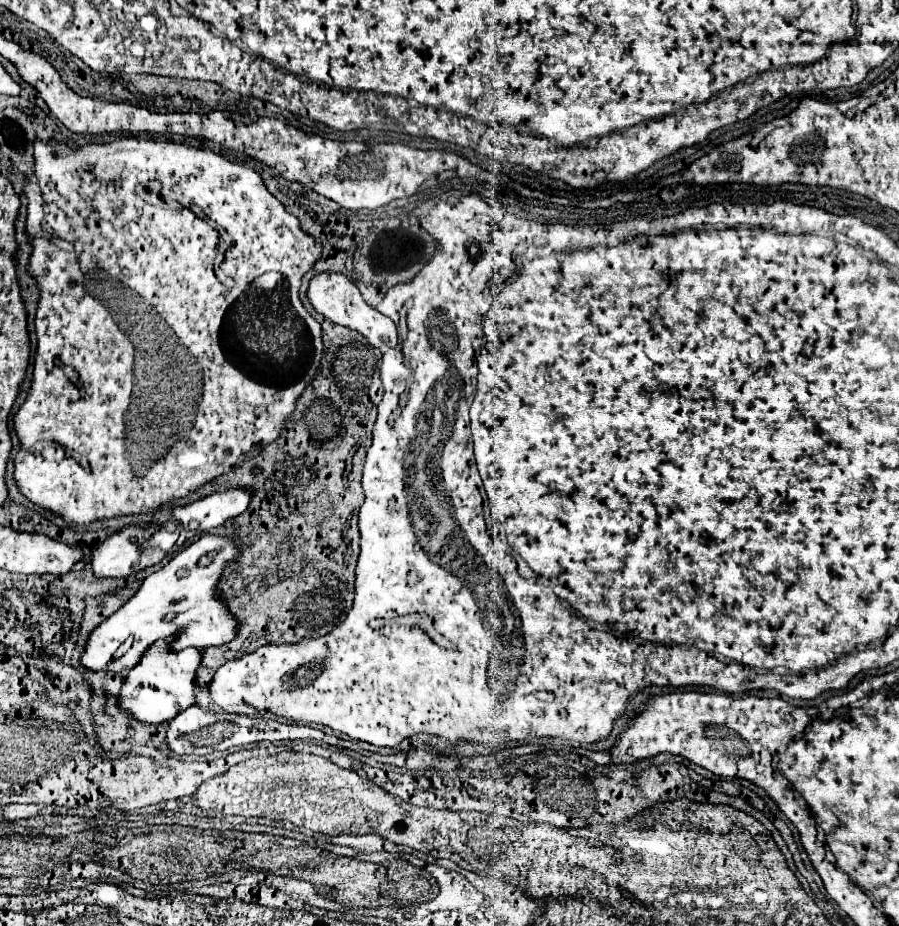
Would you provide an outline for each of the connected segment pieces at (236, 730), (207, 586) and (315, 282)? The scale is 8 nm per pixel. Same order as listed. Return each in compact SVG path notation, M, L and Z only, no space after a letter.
M191 706L189 710L181 710L181 714L177 714L177 718L173 718L169 722L169 728L165 734L165 744L171 752L185 756L185 754L197 754L199 746L207 746L213 750L227 750L233 746L253 744L253 742L261 742L261 740L283 742L283 740L309 740L309 738L323 740L325 744L333 744L333 746L343 746L343 740L327 736L321 730L311 728L311 726L291 726L291 724L281 724L277 720L249 718L249 716L241 716L241 714L211 714L211 712L201 710L199 706Z
M211 534L199 536L191 546L177 552L167 566L151 572L135 596L89 634L79 664L87 670L123 674L125 670L131 670L139 662L139 656L157 640L165 640L169 636L175 636L171 642L173 650L189 646L207 648L231 642L237 636L237 622L219 602L217 582L225 564L237 556L239 546L229 542L229 538Z
M321 272L315 278L311 278L309 282L309 292L307 292L313 308L323 314L327 320L347 326L359 334L363 334L371 346L379 348L379 350L389 350L397 346L397 330L391 318L387 318L385 314L381 314L379 310L371 308L363 298L359 288L345 278L343 274L329 274L329 272Z

